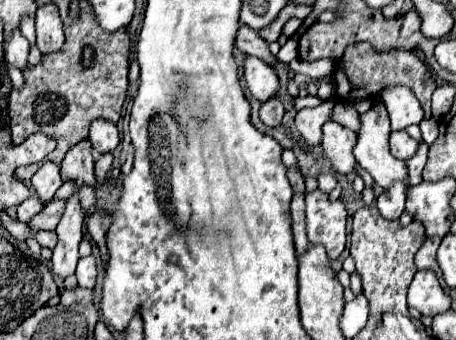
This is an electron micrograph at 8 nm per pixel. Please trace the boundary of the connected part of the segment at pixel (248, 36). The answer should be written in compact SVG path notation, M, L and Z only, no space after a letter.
M245 25L239 29L239 35L237 35L237 49L243 51L245 55L253 55L253 57L261 57L265 59L267 63L279 63L275 55L269 53L269 43L265 39L259 37L257 31L253 29L247 29Z

